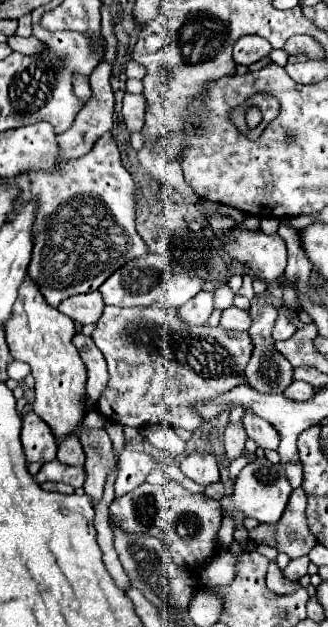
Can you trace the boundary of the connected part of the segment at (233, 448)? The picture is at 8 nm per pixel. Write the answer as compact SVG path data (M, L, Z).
M229 422L229 426L225 428L225 450L227 450L227 458L235 460L241 456L241 452L245 450L245 442L247 442L247 434L243 430L241 422Z

